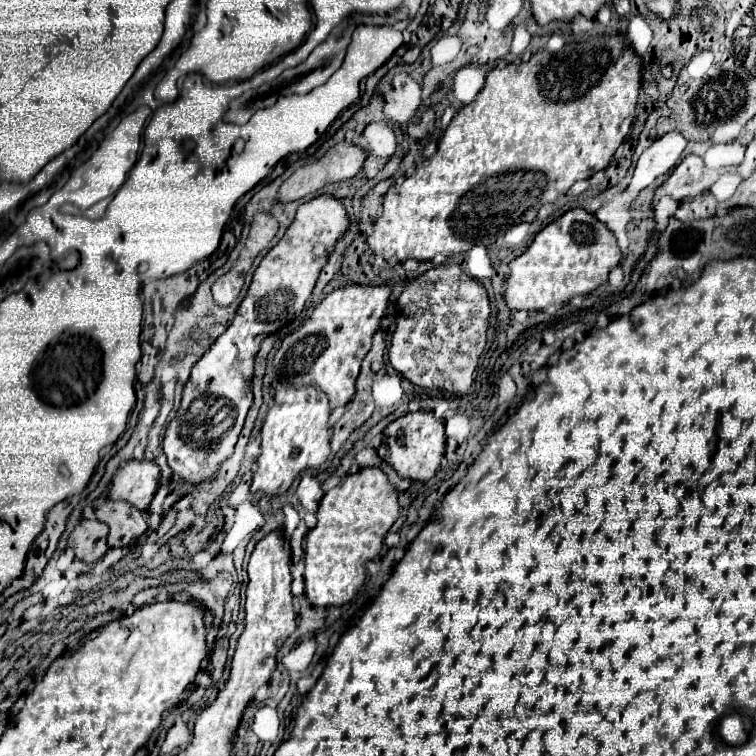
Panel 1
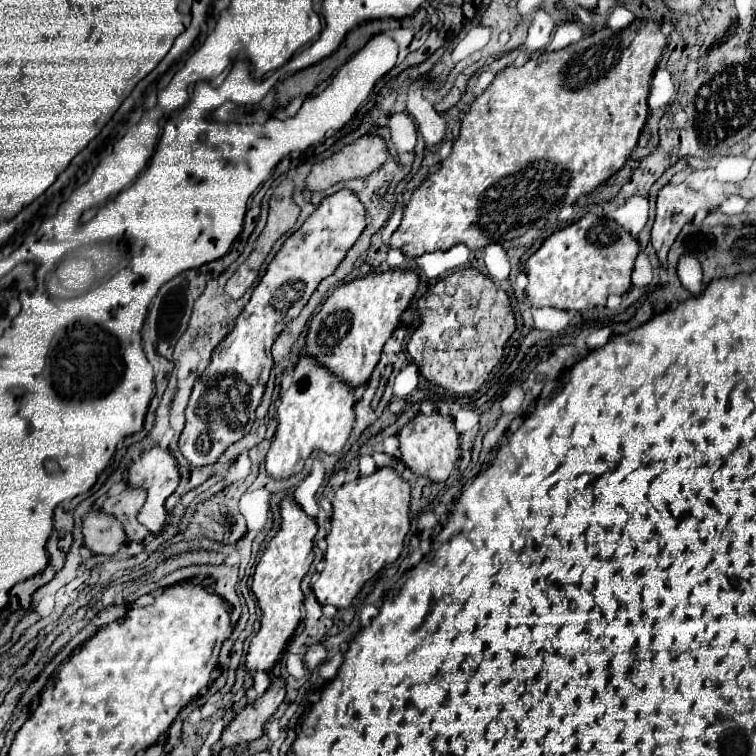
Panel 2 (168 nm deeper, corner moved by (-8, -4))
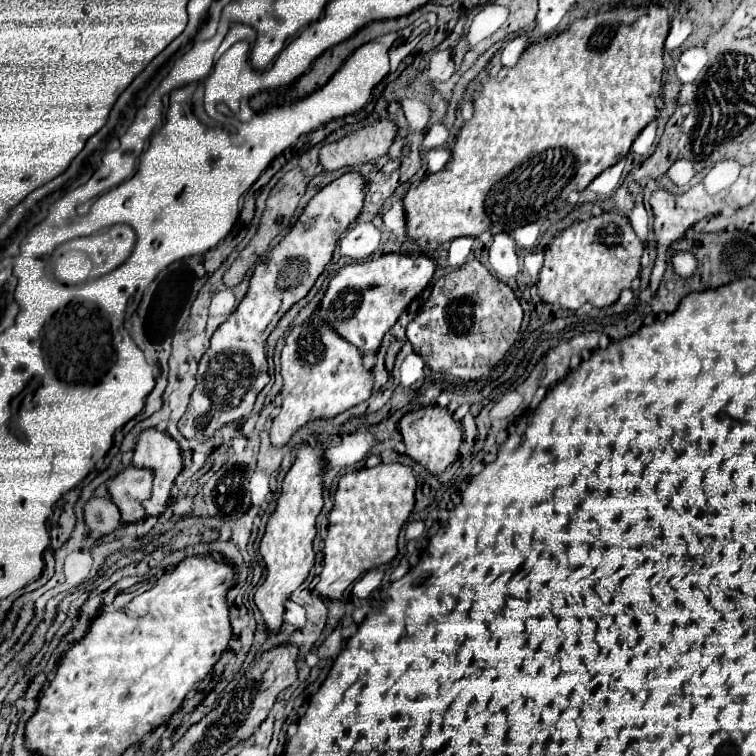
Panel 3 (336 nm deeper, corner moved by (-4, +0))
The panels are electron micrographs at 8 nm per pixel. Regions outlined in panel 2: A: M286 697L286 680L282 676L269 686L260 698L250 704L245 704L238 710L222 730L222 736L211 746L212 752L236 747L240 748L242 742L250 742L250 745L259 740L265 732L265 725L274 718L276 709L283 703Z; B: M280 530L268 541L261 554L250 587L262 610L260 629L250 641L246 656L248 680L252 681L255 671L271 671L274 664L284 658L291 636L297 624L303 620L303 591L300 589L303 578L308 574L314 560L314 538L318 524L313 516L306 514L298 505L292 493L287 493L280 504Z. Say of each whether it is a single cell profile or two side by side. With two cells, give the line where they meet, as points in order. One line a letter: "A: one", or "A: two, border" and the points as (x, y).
A: one
B: one

